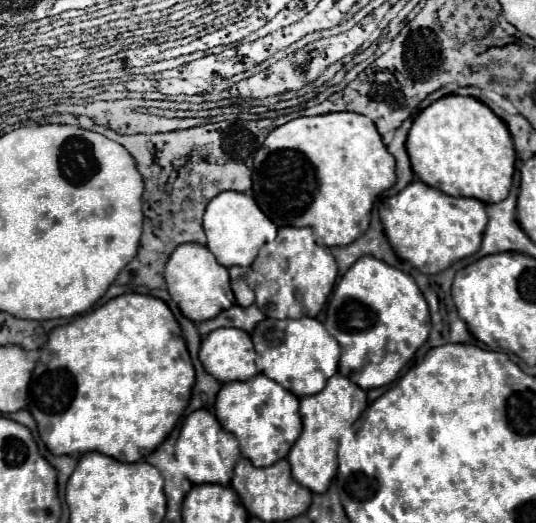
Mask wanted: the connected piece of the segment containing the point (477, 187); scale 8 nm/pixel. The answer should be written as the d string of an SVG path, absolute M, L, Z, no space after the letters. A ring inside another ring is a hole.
M445 95L413 121L407 153L419 181L453 197L499 203L507 197L515 171L515 147L507 125L479 99Z

